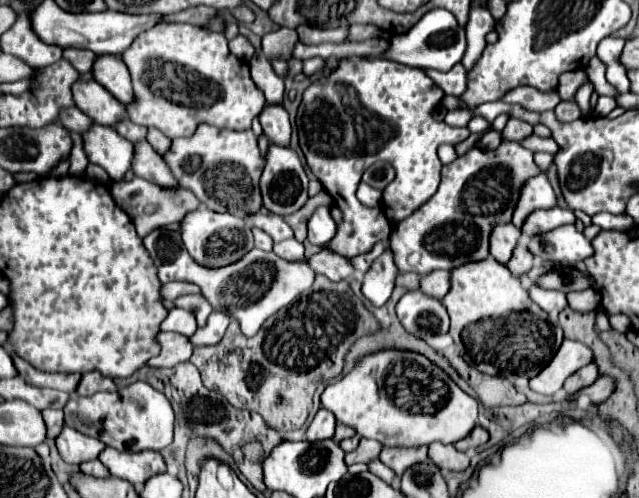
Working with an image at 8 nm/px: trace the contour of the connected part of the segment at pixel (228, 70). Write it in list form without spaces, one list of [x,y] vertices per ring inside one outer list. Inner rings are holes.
[[[157,23],[131,43],[123,53],[123,61],[129,67],[133,89],[137,91],[137,103],[129,107],[131,121],[143,127],[155,127],[169,139],[191,137],[203,119],[209,125],[245,131],[265,107],[265,97],[249,75],[249,63],[233,57],[223,33],[207,31],[205,27]],[[161,89],[187,89],[187,103],[171,99]]]

